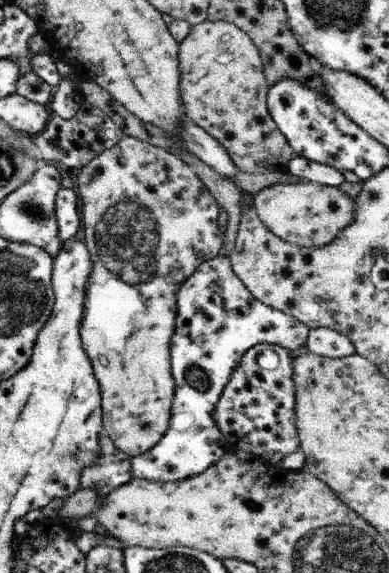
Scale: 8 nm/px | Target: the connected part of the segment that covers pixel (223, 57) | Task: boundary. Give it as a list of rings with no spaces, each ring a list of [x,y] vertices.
[[[207,20],[193,27],[180,43],[179,60],[182,103],[187,118],[212,135],[227,150],[233,164],[241,172],[265,174],[271,170],[287,170],[288,163],[295,156],[294,151],[269,115],[266,104],[269,86],[259,48],[252,39],[232,23]]]

